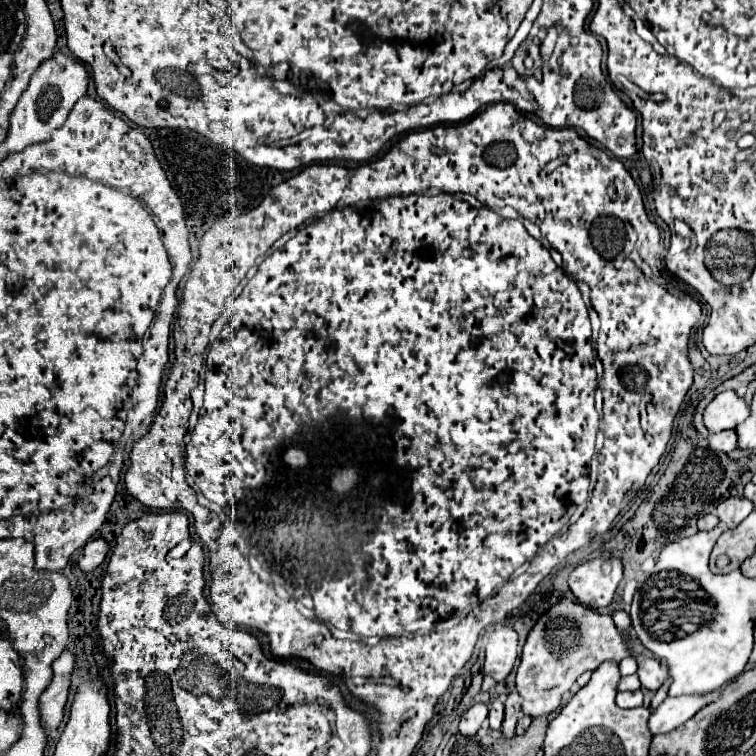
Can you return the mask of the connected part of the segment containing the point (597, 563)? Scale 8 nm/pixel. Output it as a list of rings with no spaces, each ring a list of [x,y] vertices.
[[[596,557],[580,563],[570,573],[568,583],[572,593],[582,605],[590,609],[600,609],[612,603],[620,579],[622,579],[622,559]]]

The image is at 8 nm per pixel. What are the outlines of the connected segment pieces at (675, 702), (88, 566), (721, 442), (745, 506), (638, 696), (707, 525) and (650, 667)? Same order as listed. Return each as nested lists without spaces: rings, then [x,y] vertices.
[[[680,695],[680,697],[666,697],[662,705],[650,715],[648,727],[656,733],[668,733],[680,727],[684,721],[694,717],[704,705],[708,705],[708,695]]]
[[[98,537],[98,539],[88,541],[86,547],[84,547],[84,551],[82,551],[82,555],[78,557],[78,565],[80,565],[80,569],[86,571],[86,573],[92,571],[92,569],[96,569],[96,567],[106,559],[108,551],[110,551],[110,545],[108,545],[106,539]]]
[[[720,431],[716,433],[712,439],[710,439],[710,445],[716,449],[716,451],[724,451],[724,453],[730,453],[738,447],[738,437],[736,437],[736,431]]]
[[[730,497],[722,501],[716,511],[718,511],[720,521],[724,521],[728,527],[736,527],[754,511],[754,503],[748,501],[746,497]]]
[[[626,691],[626,693],[618,693],[616,695],[616,703],[622,709],[632,709],[632,707],[640,707],[642,705],[642,691]]]
[[[702,514],[698,517],[697,526],[700,531],[710,531],[719,523],[719,519],[713,514]]]
[[[638,657],[638,677],[644,689],[650,691],[658,691],[658,687],[666,681],[668,677],[668,669],[656,661],[656,659],[648,659],[648,657]]]

